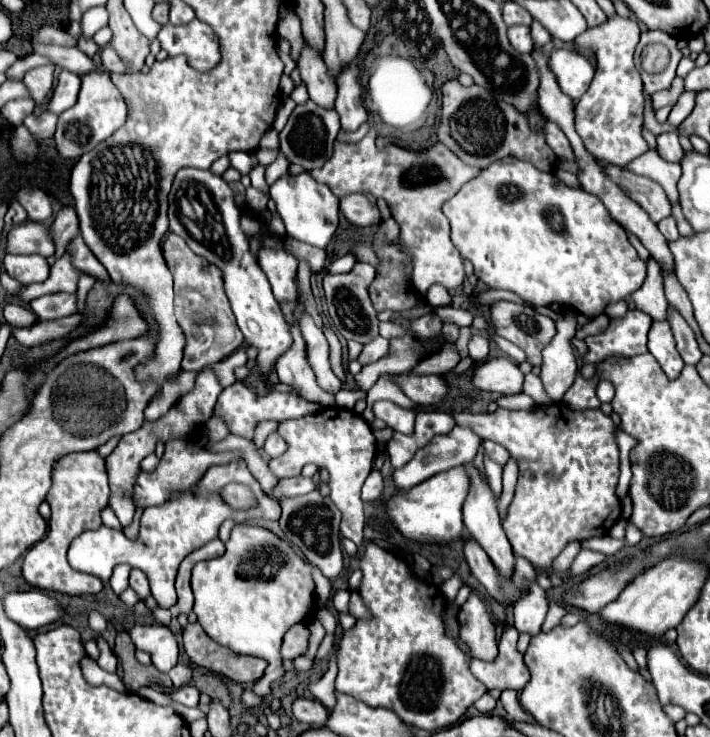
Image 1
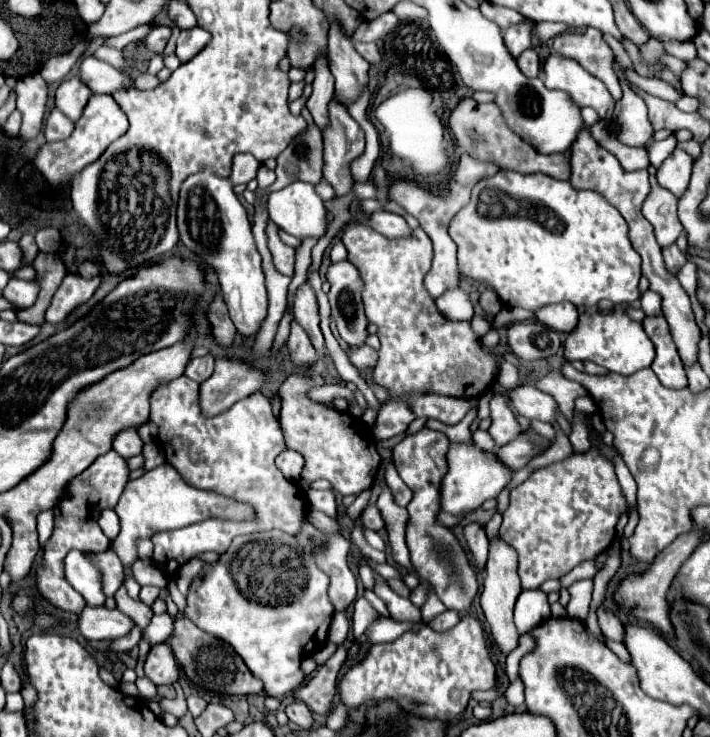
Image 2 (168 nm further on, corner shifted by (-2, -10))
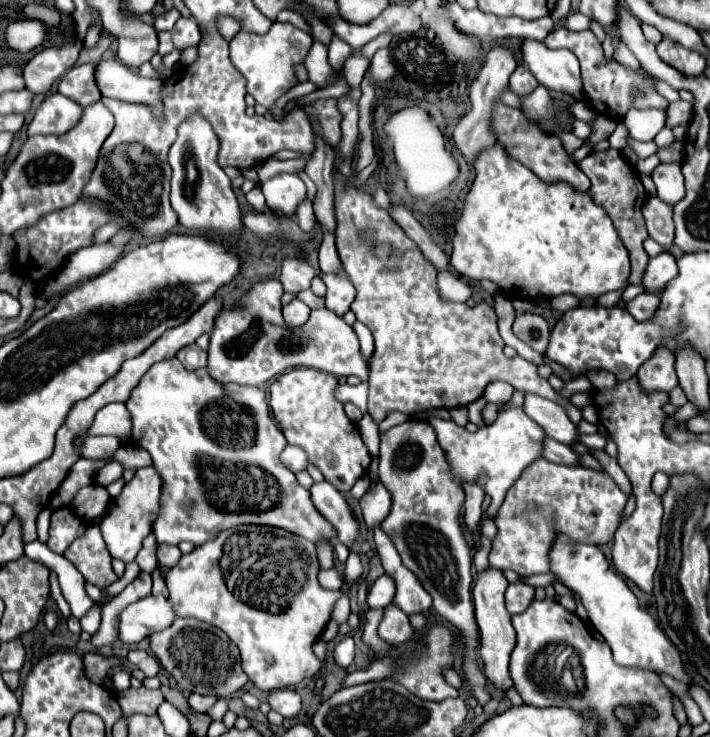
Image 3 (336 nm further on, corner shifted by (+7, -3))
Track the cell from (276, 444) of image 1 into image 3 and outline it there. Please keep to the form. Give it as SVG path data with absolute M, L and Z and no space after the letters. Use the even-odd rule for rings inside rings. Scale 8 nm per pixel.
M286 446L284 452L280 454L280 460L282 464L292 470L292 472L298 472L298 470L304 470L308 466L308 460L306 460L306 452L300 448L300 446Z

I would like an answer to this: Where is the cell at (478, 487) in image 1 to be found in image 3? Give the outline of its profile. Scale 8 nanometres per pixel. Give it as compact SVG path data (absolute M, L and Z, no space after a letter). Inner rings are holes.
M486 568L478 572L476 584L472 590L474 596L474 608L476 608L476 622L480 628L480 656L484 660L484 672L490 682L494 682L496 688L508 690L512 686L512 680L508 676L508 660L510 652L514 650L516 644L516 632L510 624L510 614L504 608L504 592L508 588L508 580L504 578L502 570L496 568Z

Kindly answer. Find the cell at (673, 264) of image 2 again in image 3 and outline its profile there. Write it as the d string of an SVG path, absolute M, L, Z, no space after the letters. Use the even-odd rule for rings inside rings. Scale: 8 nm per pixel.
M660 252L658 256L650 258L650 264L646 268L642 286L646 290L652 288L664 288L674 276L678 274L678 266L676 266L676 258L670 252Z

